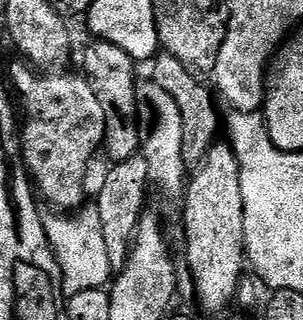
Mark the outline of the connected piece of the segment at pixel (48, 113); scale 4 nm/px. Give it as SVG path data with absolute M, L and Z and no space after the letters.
M48 71L45 77L36 77L29 83L28 117L26 113L22 140L24 160L43 200L45 197L68 208L65 210L76 211L100 181L98 174L88 173L88 168L104 145L109 110L89 78L88 82L76 73L64 72L68 71Z

